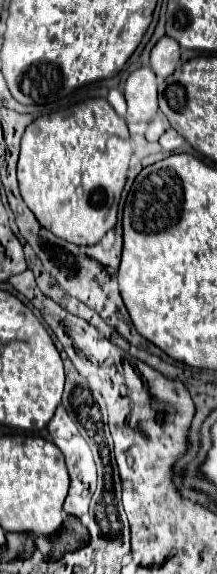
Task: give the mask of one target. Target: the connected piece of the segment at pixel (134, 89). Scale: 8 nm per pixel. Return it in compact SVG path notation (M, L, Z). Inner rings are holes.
M137 68L125 82L127 122L149 122L157 114L157 76L151 68Z

